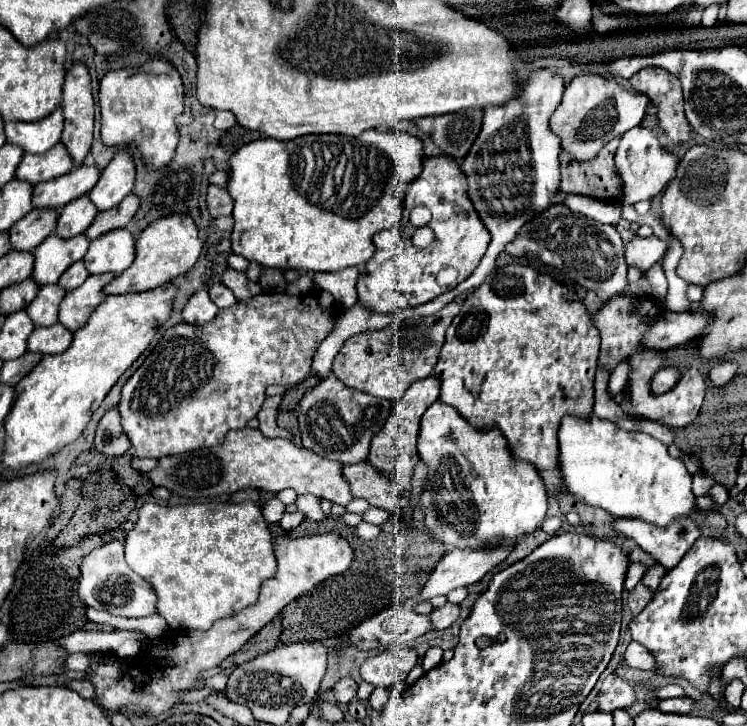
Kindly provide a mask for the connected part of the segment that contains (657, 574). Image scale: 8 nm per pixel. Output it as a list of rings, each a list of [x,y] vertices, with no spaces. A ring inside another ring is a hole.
[[[656,563],[656,565],[652,565],[652,567],[646,569],[646,573],[642,577],[642,583],[646,587],[650,587],[650,589],[656,589],[656,585],[660,585],[660,579],[664,577],[664,573],[666,573],[666,569]]]

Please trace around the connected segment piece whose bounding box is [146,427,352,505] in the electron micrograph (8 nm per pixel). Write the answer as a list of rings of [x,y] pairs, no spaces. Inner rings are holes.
[[[248,427],[228,433],[222,445],[198,449],[180,457],[162,457],[158,461],[158,467],[146,473],[146,477],[156,487],[168,487],[172,493],[190,499],[232,495],[244,487],[254,487],[272,493],[290,487],[298,495],[314,495],[318,499],[328,499],[338,505],[348,505],[352,501],[350,485],[338,461],[316,457],[312,449],[304,449],[302,445],[296,445],[290,439],[270,439],[264,437],[258,429]]]

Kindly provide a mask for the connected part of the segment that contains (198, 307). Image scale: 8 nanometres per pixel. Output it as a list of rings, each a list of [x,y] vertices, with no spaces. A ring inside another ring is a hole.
[[[200,289],[200,291],[196,291],[196,293],[188,299],[186,307],[182,309],[182,317],[184,317],[186,323],[204,325],[204,323],[208,323],[208,321],[214,319],[216,311],[218,311],[218,307],[210,301],[208,291],[206,291],[206,289]]]

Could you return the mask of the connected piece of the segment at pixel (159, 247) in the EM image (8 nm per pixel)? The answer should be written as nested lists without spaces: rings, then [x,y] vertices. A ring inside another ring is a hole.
[[[172,215],[158,219],[156,223],[148,225],[138,241],[136,241],[136,259],[134,263],[120,275],[116,275],[106,287],[106,295],[118,295],[118,293],[140,293],[140,291],[150,291],[168,285],[172,279],[184,275],[188,269],[194,267],[194,263],[200,257],[204,239],[198,235],[198,229],[190,217],[182,215]]]

